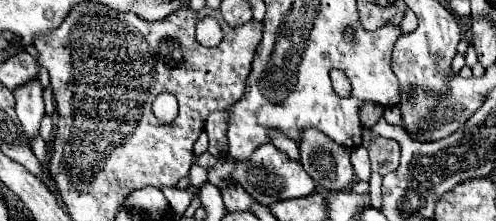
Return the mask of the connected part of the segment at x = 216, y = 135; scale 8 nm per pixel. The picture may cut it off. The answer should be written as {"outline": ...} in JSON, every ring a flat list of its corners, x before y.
{"outline":[[211,112,207,118,207,136,209,136,209,154,221,158,227,148,227,112]]}

